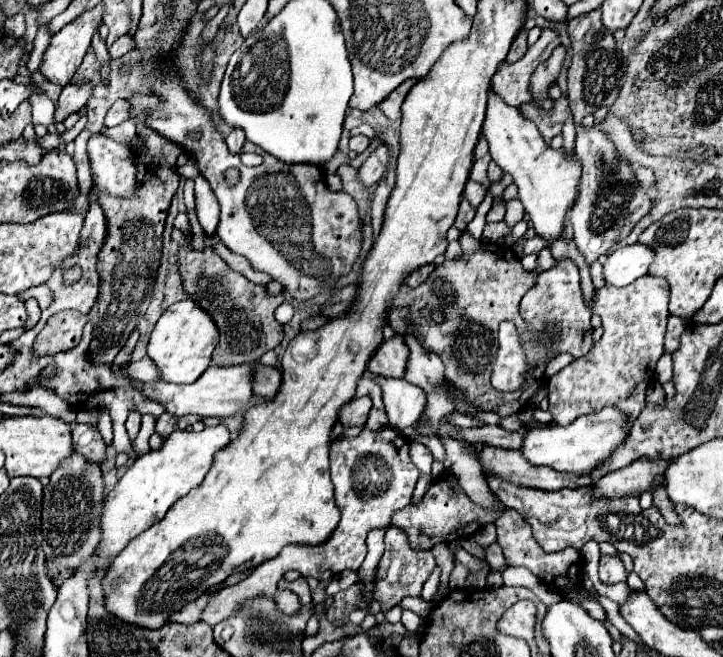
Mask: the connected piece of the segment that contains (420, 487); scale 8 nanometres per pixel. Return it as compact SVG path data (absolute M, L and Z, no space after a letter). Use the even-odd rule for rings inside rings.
M421 473L413 492L411 500L412 504L418 504L420 499L423 497L424 493L426 493L429 487L436 481L437 478L431 473Z

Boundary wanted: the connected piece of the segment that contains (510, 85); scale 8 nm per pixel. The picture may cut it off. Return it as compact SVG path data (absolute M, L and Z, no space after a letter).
M544 29L540 39L526 51L526 55L516 65L508 65L506 61L504 65L500 65L500 69L496 71L496 77L492 79L492 91L500 95L500 99L510 107L518 107L522 103L536 103L536 99L530 93L530 77L534 69L542 61L546 61L546 57L558 45L560 45L560 39L556 31Z

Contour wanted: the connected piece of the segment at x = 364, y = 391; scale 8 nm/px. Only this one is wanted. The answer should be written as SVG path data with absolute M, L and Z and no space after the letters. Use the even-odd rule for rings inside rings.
M362 379L360 385L358 385L358 393L356 397L362 397L362 395L370 395L372 401L374 401L374 407L384 411L384 403L382 403L382 389L380 385L374 381L374 379Z

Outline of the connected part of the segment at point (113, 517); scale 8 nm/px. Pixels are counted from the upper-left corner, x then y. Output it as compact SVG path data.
M224 425L206 427L200 433L196 431L174 431L166 437L162 449L150 451L144 457L138 457L122 479L114 485L114 489L104 499L102 515L100 515L100 531L102 539L96 547L94 567L100 573L110 571L112 559L142 531L146 531L152 523L160 521L166 511L174 505L176 499L184 497L190 489L198 487L212 467L212 457L224 445L228 445L228 429Z

